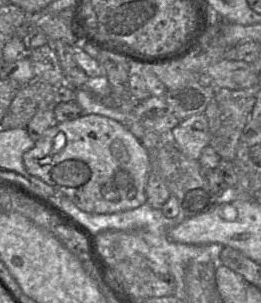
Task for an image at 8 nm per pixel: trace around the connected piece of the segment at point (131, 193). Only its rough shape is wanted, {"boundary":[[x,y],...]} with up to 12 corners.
{"boundary":[[84,114],[23,154],[29,174],[87,213],[146,203],[150,155]]}

